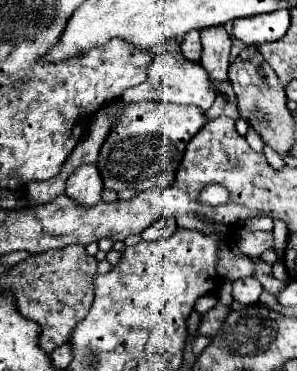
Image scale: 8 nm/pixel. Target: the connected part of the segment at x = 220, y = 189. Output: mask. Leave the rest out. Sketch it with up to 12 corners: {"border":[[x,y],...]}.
{"border":[[208,186],[200,194],[206,206],[226,202],[224,186]]}

